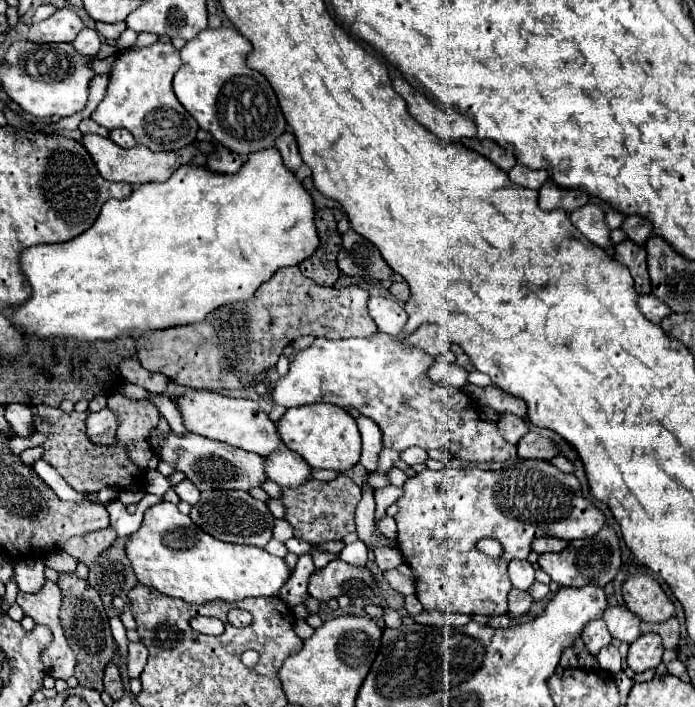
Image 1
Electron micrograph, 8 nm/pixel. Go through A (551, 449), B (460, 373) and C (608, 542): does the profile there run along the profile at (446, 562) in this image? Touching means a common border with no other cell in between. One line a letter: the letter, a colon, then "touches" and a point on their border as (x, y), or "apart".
A: touches (533, 459)
B: apart
C: touches (588, 536)

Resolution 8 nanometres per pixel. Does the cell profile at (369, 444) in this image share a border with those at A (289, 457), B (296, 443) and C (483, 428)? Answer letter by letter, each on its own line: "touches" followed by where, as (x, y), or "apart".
A: apart
B: touches (360, 440)
C: touches (377, 426)

